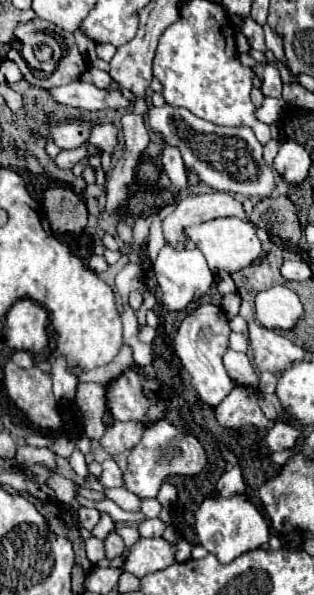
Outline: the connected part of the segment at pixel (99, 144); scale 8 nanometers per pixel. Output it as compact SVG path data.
M88 121L90 123L90 137L86 141L88 145L88 157L92 155L114 155L118 147L118 127L112 123L98 123L98 121Z

